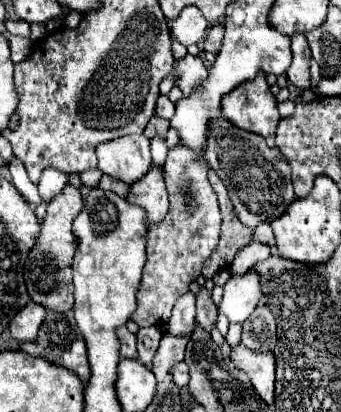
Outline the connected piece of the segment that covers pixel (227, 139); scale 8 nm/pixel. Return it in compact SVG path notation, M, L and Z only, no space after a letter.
M222 117L216 119L216 123L212 123L212 135L208 137L208 147L206 147L206 161L220 175L222 183L230 193L236 215L240 223L246 227L254 229L264 221L270 223L278 219L296 199L290 179L290 165L280 155L278 147L272 149L266 147L264 137L252 135L248 131L240 131Z

